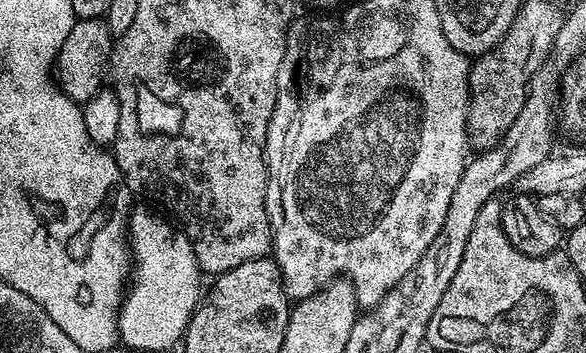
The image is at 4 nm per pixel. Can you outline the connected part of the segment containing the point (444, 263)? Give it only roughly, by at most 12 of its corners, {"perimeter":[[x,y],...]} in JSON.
{"perimeter":[[530,90],[502,142],[466,164],[443,228],[413,283],[458,272],[467,237],[495,193],[550,158],[555,123]]}

